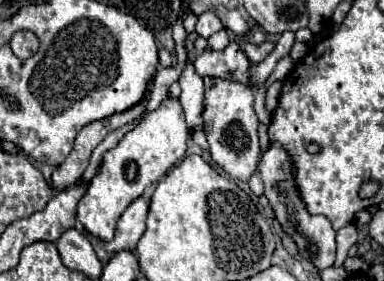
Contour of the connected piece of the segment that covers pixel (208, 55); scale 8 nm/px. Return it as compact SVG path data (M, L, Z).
M231 41L223 51L205 49L195 59L193 65L201 77L221 77L221 79L243 83L247 87L253 85L249 77L251 61L235 41Z

